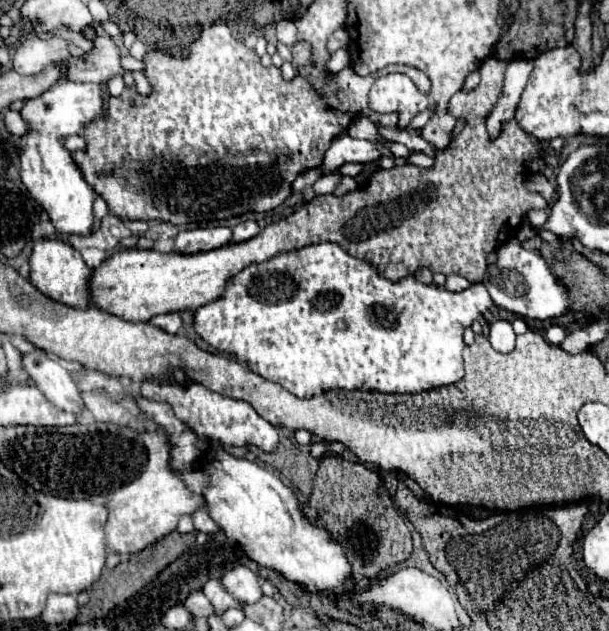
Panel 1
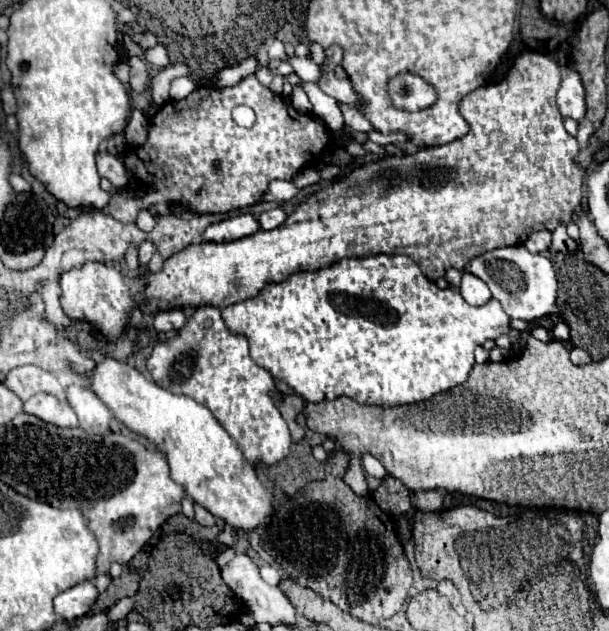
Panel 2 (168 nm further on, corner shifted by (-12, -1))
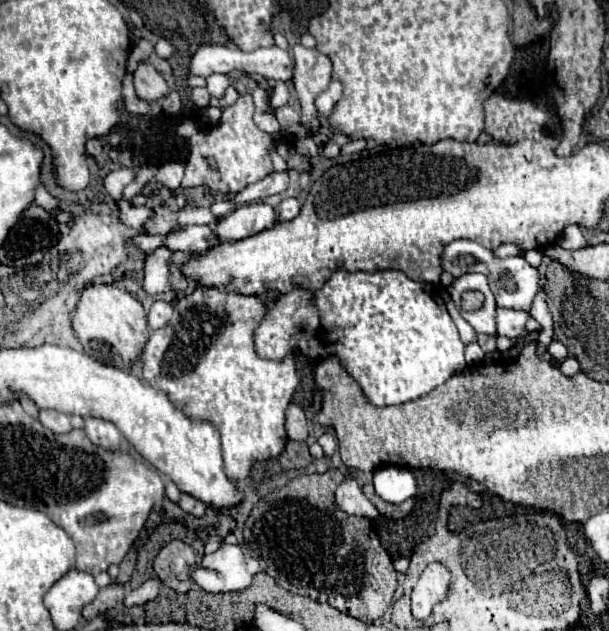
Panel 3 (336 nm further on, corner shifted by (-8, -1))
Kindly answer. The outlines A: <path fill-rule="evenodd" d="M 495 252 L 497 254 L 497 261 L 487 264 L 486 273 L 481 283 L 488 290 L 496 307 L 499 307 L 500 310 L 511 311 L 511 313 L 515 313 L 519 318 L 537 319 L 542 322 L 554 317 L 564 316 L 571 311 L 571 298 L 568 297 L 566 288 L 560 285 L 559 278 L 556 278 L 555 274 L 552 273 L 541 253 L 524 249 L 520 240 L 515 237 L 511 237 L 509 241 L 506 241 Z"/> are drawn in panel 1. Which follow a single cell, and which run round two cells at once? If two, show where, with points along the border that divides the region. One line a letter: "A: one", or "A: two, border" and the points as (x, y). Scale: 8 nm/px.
A: one

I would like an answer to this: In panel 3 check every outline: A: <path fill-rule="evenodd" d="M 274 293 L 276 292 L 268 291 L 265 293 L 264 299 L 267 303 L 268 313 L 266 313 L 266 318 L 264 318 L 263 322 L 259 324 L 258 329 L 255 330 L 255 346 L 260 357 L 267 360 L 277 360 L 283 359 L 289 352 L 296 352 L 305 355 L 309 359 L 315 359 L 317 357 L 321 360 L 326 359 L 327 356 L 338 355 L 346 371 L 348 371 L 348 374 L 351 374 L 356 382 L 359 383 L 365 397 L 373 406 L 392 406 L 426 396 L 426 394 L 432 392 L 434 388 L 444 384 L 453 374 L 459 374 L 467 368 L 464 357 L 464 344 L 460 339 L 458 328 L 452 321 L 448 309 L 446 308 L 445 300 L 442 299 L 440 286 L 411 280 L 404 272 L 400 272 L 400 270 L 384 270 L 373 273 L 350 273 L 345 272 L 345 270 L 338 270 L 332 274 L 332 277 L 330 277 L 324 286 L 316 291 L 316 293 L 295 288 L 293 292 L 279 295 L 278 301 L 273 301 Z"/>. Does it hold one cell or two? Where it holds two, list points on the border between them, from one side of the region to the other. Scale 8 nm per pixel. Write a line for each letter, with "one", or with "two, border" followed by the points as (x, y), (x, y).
A: one

